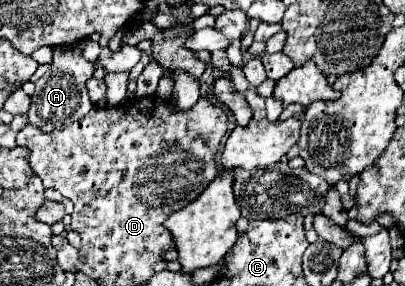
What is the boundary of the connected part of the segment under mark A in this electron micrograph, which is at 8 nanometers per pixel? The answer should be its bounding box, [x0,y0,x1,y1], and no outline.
[27,46,93,130]

